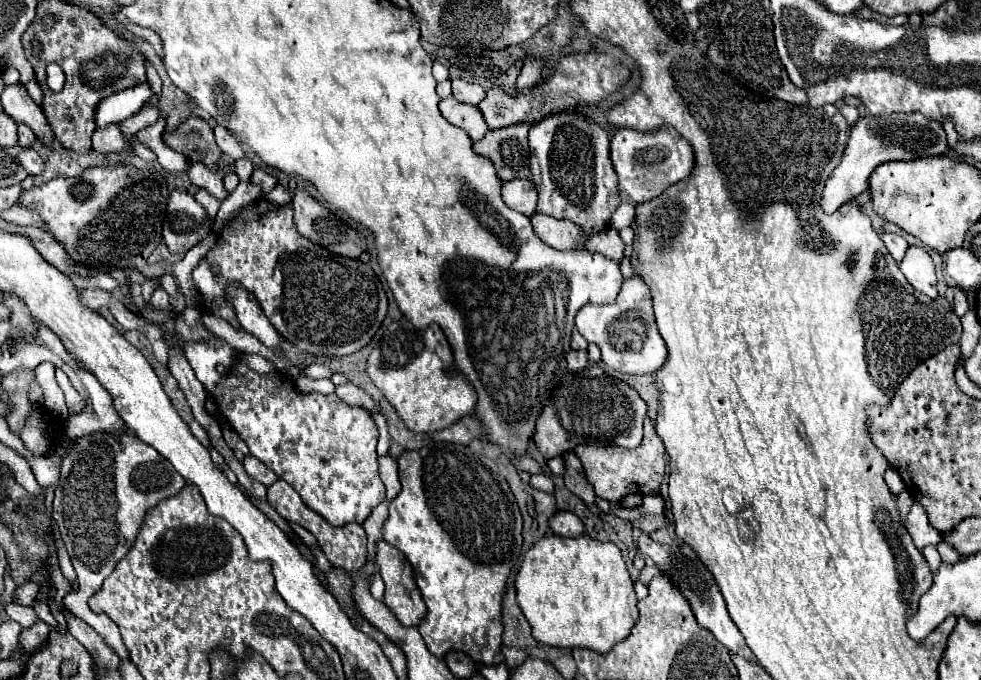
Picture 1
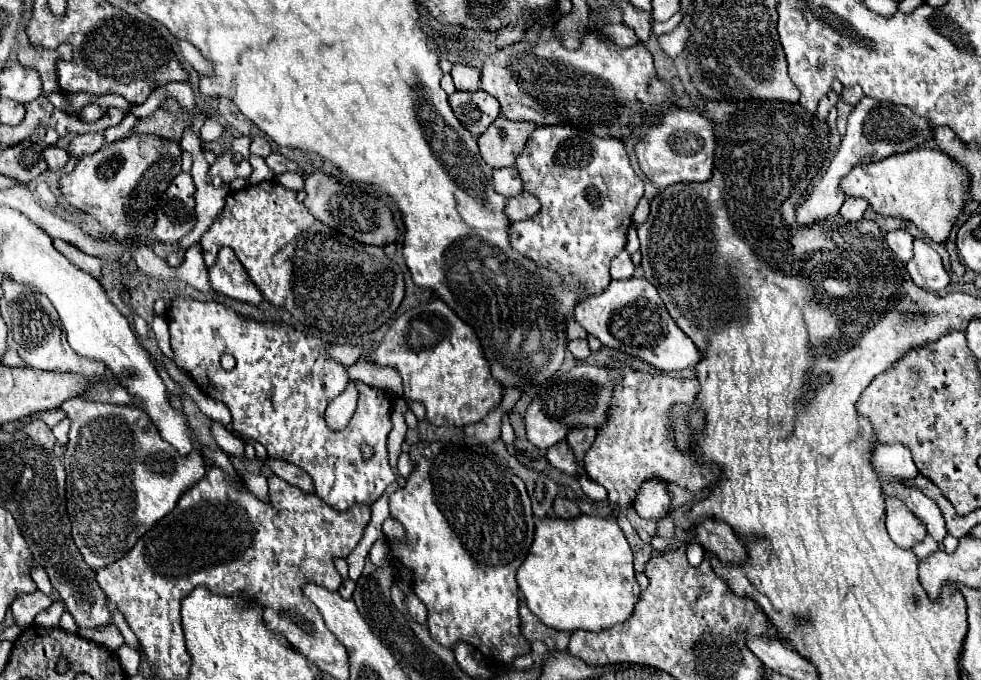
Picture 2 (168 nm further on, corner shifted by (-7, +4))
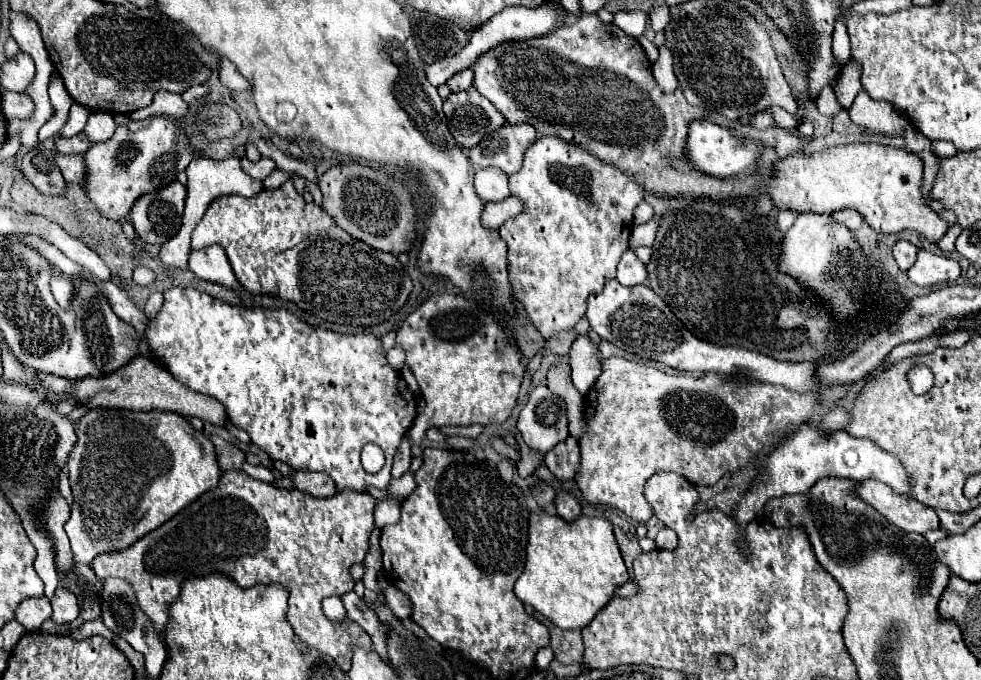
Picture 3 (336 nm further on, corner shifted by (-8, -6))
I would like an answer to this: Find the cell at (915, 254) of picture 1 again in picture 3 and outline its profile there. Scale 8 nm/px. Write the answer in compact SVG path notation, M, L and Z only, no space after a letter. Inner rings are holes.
M918 250L914 266L908 270L908 278L920 288L930 288L942 282L956 282L958 276L960 276L960 266L956 260L950 260L946 256L936 256L928 250Z

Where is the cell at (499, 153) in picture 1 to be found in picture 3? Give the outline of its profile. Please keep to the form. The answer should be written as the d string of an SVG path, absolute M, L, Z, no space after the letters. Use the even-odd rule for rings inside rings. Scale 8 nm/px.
M504 124L470 150L470 160L478 168L496 166L502 172L512 174L520 170L524 150L534 140L536 130L532 124Z

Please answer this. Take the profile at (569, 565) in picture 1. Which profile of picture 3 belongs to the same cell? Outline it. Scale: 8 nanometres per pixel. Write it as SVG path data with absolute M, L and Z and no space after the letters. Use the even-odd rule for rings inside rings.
M546 512L530 514L528 546L526 546L526 566L522 576L514 584L514 594L536 612L546 616L552 624L562 630L582 630L592 622L592 618L614 598L620 584L628 582L628 570L624 566L620 548L616 544L612 524L604 518L580 516L574 522L564 522L558 516Z

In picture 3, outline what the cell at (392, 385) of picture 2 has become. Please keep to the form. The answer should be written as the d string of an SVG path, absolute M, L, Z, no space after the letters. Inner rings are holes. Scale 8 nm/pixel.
M394 346L394 348L386 354L386 360L388 360L388 364L390 364L392 368L396 368L396 370L402 372L402 368L404 368L404 350Z

